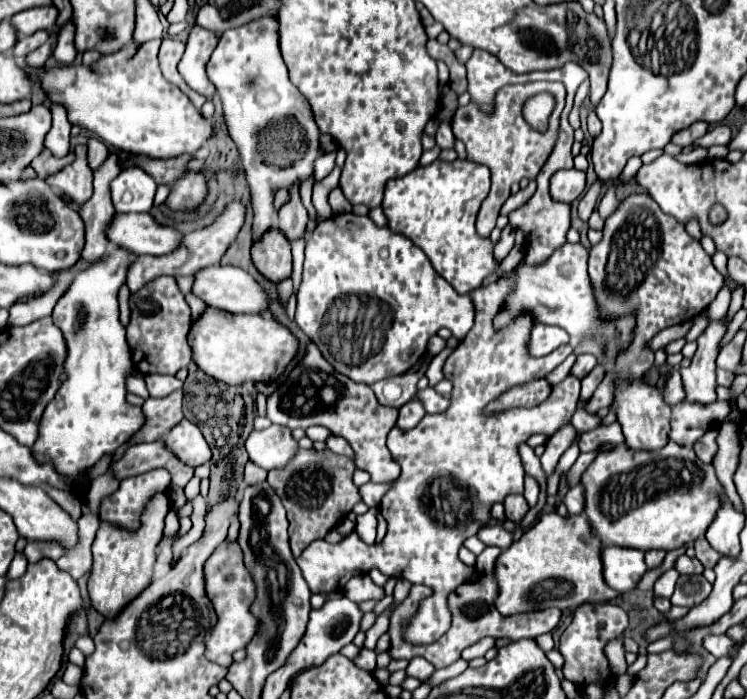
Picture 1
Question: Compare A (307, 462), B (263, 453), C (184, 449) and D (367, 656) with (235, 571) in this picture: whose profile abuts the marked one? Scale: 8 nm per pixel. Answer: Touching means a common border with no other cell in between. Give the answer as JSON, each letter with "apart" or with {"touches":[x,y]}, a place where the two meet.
{"A":"apart","B":"apart","C":"apart","D":"apart"}

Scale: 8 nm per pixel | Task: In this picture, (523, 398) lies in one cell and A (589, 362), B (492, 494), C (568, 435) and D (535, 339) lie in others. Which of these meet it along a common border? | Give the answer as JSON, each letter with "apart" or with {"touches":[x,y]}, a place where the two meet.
{"A":"apart","B":{"touches":[517,406]},"C":"apart","D":"apart"}

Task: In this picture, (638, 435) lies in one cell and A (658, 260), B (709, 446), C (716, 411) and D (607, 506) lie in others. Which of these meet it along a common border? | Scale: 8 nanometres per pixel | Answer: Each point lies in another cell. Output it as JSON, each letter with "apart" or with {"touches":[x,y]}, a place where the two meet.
{"A":{"touches":[622,381]},"B":"apart","C":{"touches":[669,424]},"D":{"touches":[644,450]}}

